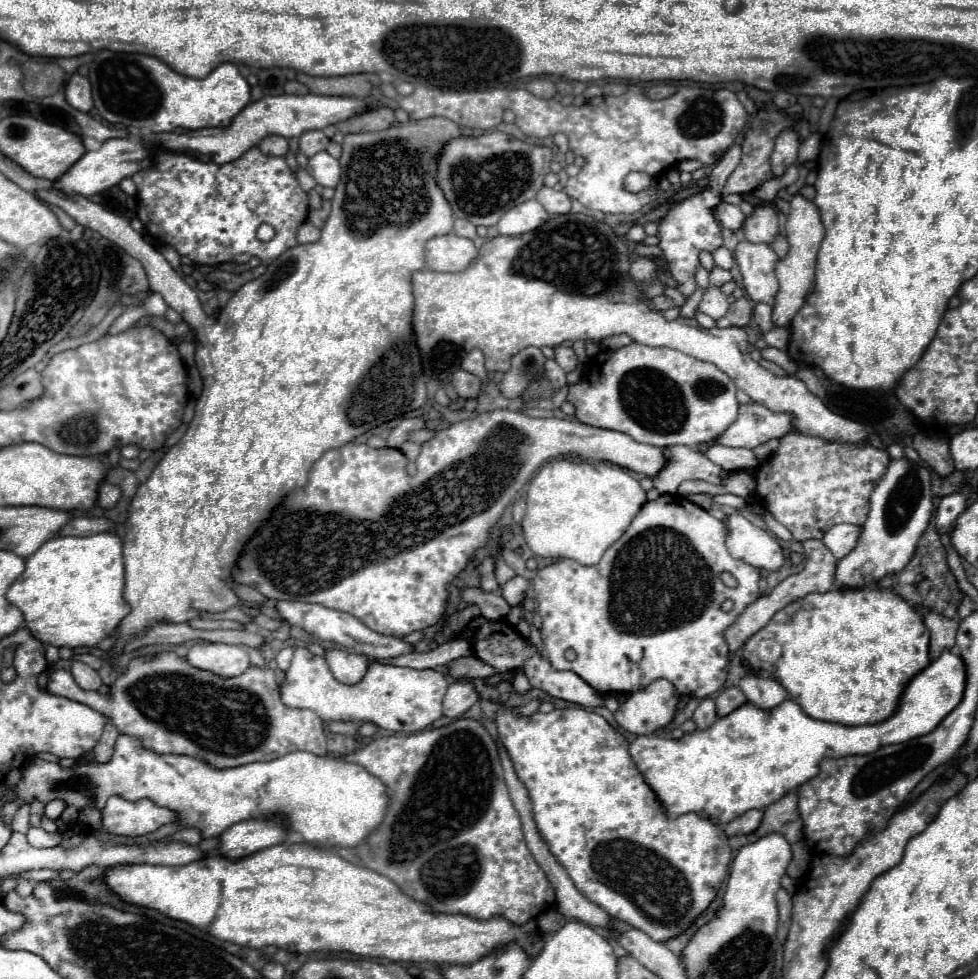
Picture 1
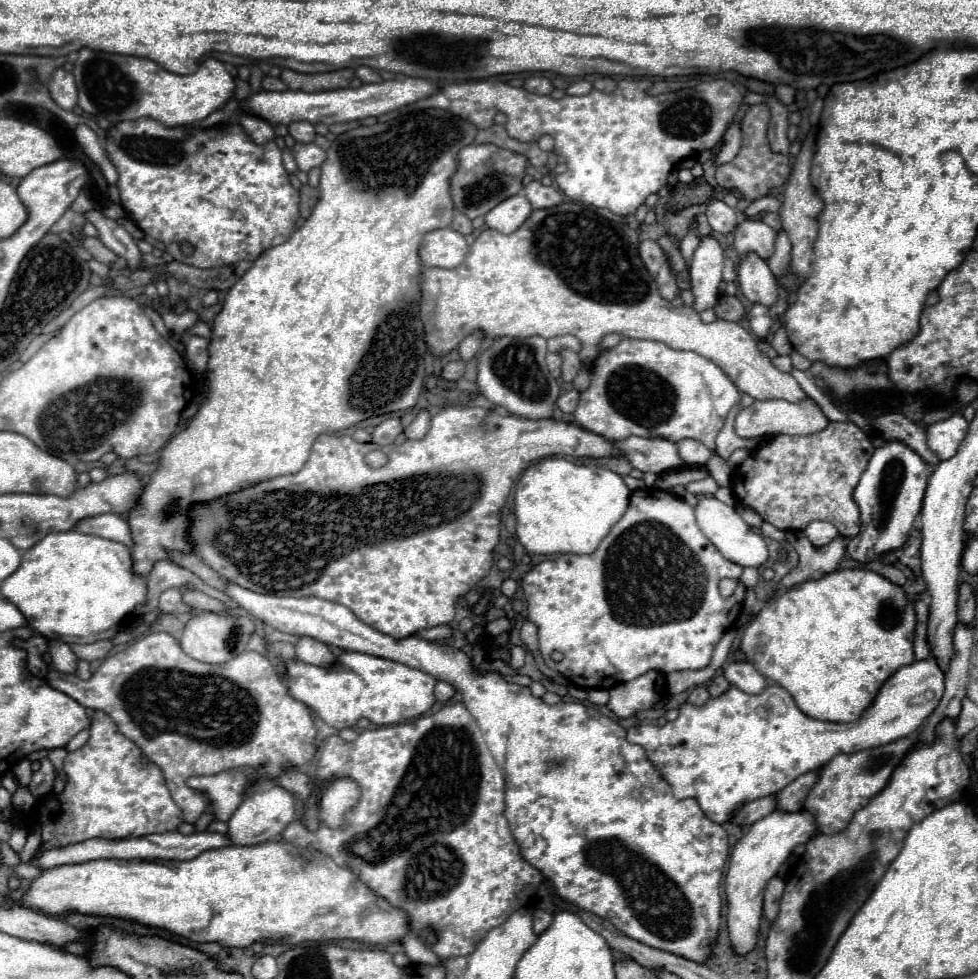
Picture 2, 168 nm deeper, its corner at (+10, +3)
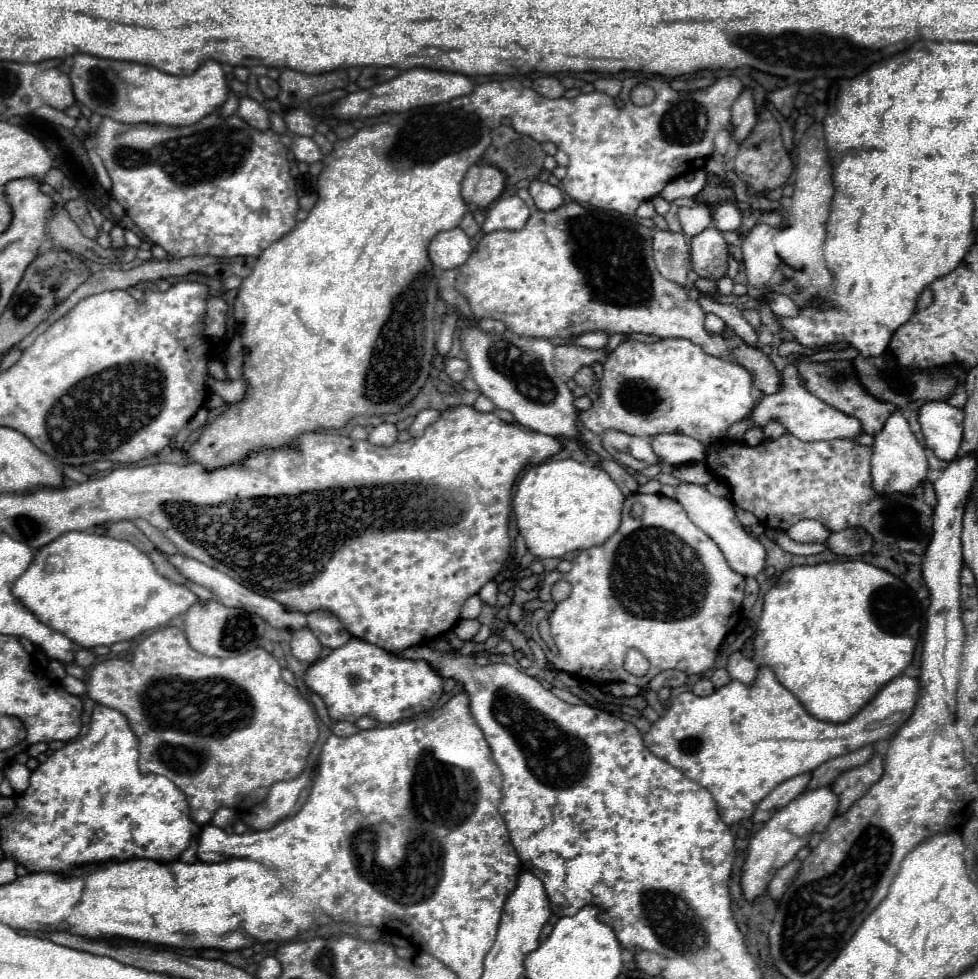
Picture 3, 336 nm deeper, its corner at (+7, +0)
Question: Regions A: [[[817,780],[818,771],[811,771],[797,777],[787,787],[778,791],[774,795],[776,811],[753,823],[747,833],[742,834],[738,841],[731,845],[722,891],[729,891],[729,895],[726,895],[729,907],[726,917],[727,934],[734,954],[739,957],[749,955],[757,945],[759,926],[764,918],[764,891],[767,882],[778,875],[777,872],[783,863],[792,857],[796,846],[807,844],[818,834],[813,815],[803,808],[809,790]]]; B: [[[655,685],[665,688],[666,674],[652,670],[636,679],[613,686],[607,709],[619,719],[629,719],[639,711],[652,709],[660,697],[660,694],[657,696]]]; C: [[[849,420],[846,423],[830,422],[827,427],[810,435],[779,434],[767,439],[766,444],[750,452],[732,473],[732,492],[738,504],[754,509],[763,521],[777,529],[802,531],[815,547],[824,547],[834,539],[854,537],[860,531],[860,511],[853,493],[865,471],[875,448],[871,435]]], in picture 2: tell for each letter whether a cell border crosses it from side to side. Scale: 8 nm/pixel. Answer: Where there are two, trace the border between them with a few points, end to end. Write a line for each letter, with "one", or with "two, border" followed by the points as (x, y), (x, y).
A: two, border (776, 810), (787, 812), (803, 810)
B: one
C: two, border (803, 531), (813, 520), (826, 520), (838, 530), (840, 535)

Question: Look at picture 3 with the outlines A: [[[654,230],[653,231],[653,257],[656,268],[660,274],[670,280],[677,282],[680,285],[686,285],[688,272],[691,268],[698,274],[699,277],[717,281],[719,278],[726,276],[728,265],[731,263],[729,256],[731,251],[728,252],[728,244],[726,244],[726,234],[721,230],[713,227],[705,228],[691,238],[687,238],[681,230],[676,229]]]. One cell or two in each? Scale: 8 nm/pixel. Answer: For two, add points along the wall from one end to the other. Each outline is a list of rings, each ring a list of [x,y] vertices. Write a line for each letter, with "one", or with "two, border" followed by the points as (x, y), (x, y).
A: two, border (688, 238), (689, 253), (692, 267)

